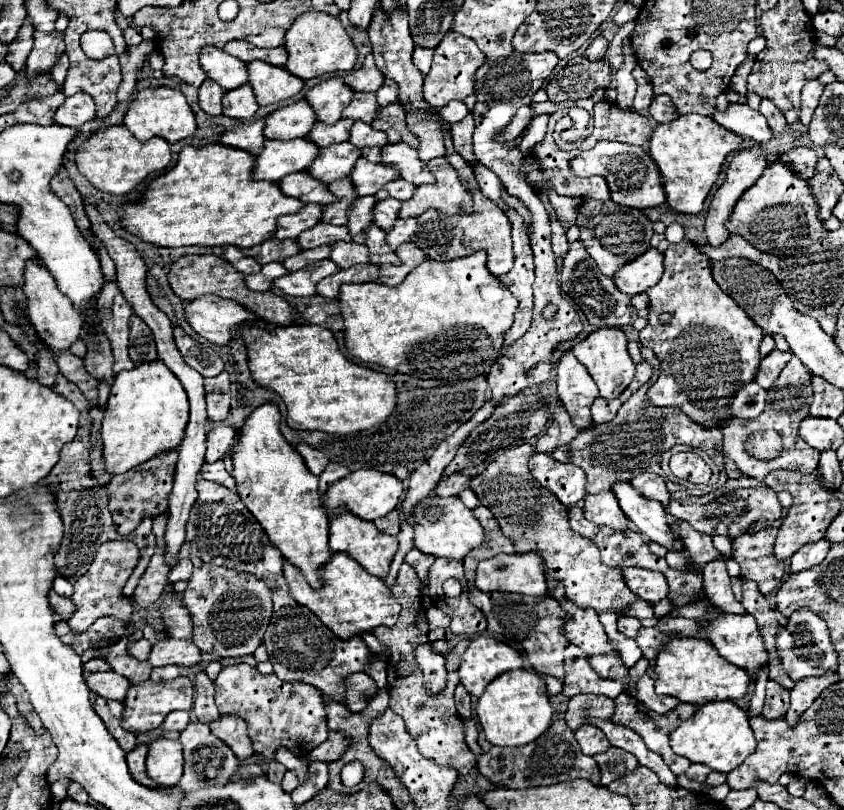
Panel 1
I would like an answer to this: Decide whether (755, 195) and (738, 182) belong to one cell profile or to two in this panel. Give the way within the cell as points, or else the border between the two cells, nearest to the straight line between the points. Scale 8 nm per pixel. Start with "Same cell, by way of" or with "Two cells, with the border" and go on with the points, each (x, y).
Two cells, with the border (731, 231), (728, 228), (728, 223), (734, 206), (738, 203), (740, 196), (758, 181), (758, 178), (762, 176), (764, 170), (770, 164)

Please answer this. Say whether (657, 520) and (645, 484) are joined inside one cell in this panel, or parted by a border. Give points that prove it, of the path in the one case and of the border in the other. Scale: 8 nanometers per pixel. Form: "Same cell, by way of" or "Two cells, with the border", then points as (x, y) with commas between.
Two cells, with the border (630, 481), (632, 486), (642, 496), (645, 496), (647, 499), (657, 500), (662, 506), (665, 506)

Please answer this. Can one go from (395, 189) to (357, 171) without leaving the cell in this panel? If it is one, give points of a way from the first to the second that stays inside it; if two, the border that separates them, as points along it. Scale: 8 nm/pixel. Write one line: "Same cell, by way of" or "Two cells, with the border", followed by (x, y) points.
Two cells, with the border (375, 196), (376, 192), (380, 188), (382, 188), (382, 186), (385, 186), (386, 184), (389, 184), (390, 182), (393, 182), (394, 180), (400, 178)

